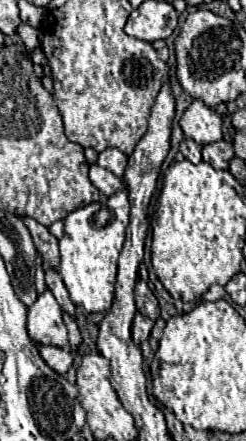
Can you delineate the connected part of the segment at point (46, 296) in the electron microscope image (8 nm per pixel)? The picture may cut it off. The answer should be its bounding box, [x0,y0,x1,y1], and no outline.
[27,289,69,349]

